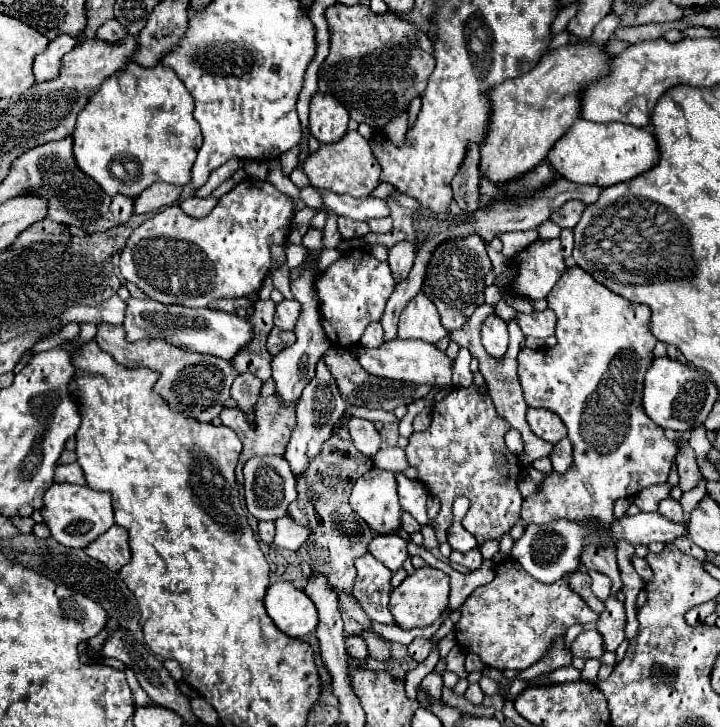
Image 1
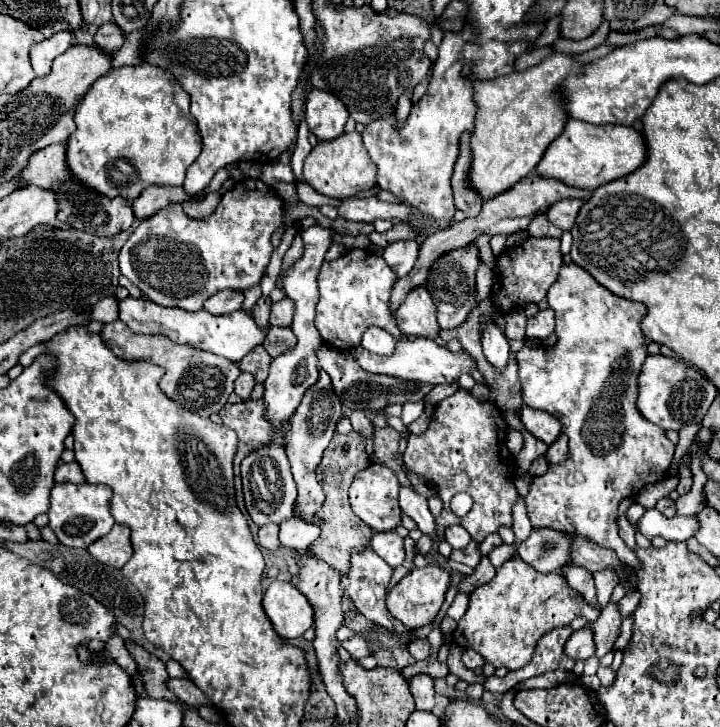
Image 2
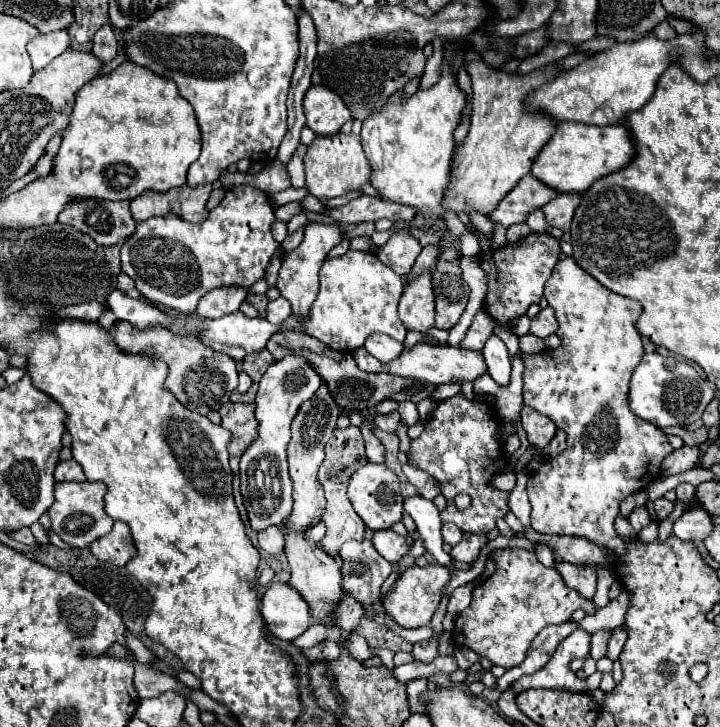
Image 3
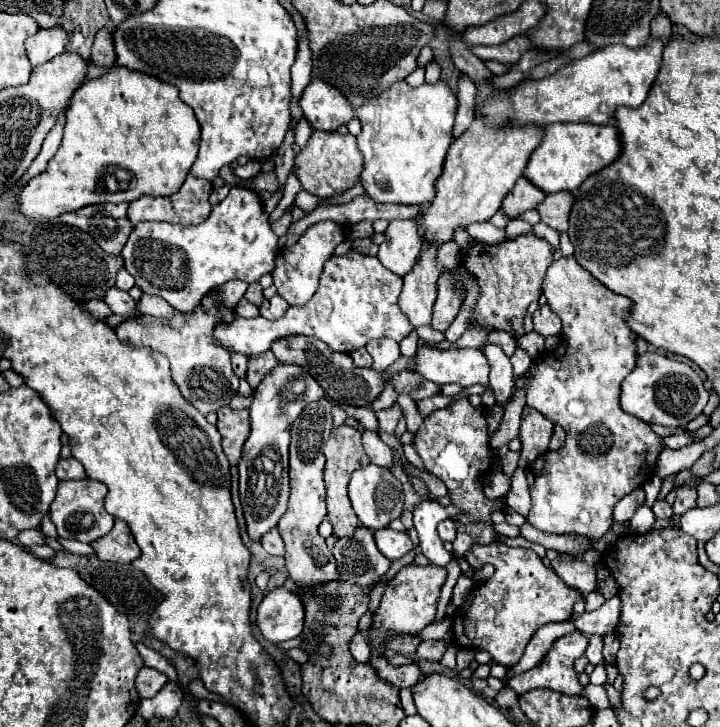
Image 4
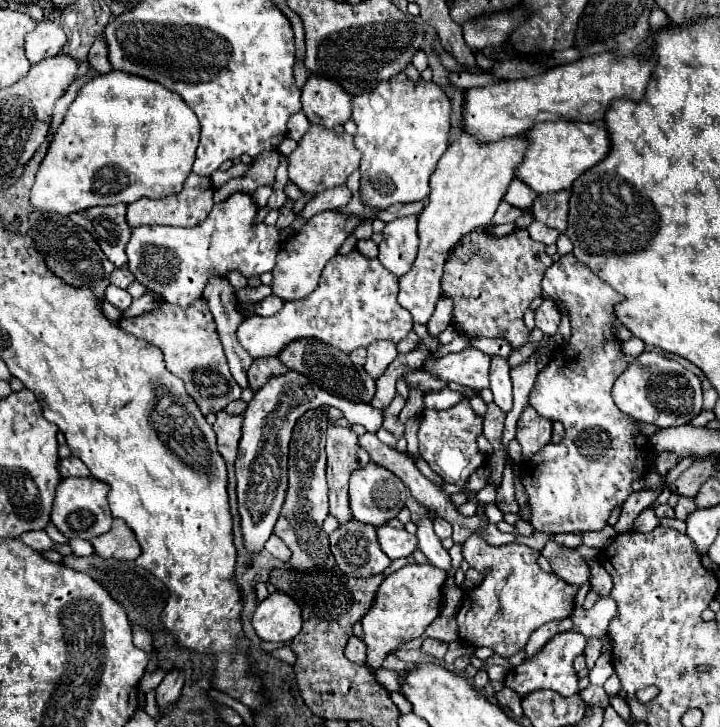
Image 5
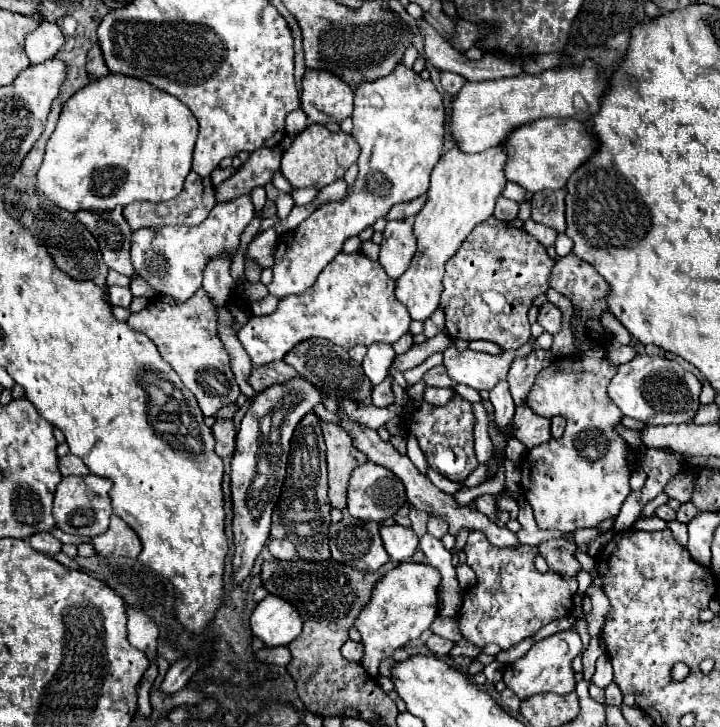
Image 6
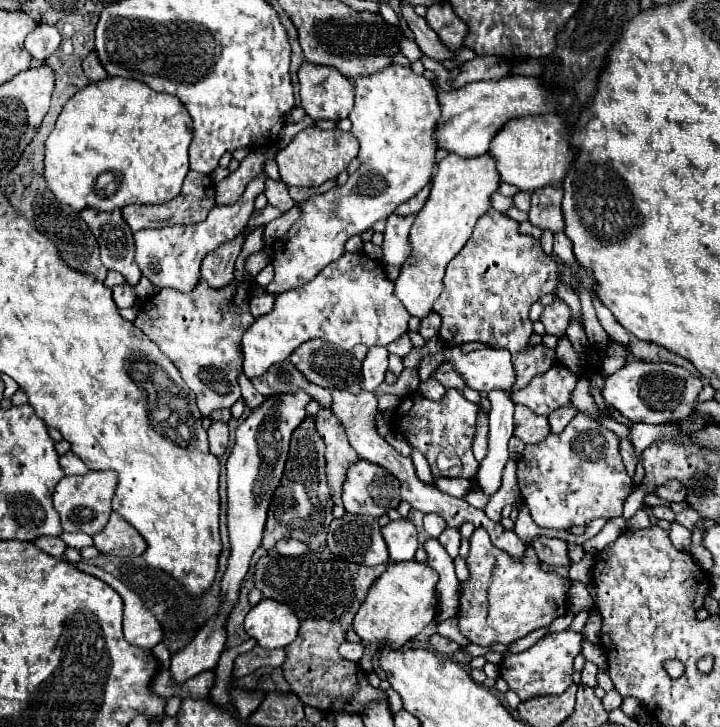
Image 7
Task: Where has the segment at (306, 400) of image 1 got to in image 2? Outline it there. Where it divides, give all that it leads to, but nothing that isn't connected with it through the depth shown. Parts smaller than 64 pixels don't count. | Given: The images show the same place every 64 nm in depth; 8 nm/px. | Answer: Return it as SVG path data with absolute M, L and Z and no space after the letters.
M320 370L318 382L306 392L306 396L302 398L300 406L296 408L296 412L290 420L292 428L290 428L288 442L286 442L286 454L288 454L288 460L290 460L294 482L298 486L298 498L296 498L296 504L294 504L294 518L298 518L302 522L312 522L312 518L316 516L316 512L324 504L322 486L316 482L316 468L322 460L322 454L324 454L326 446L332 440L332 434L336 430L336 422L340 420L340 416L342 416L342 404L332 390L330 376Z

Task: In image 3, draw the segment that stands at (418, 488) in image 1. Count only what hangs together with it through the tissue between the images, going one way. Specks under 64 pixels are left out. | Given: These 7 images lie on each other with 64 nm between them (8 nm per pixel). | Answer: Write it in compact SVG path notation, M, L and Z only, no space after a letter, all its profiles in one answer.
M412 496L404 500L404 510L414 518L416 530L424 542L426 552L438 562L438 564L450 564L452 558L442 550L442 536L440 536L440 510L434 506L434 502Z

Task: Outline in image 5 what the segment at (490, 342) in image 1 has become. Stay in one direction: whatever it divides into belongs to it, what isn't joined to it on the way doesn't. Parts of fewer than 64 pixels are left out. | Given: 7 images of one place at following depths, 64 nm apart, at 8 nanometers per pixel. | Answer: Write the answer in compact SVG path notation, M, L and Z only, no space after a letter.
M500 356L492 358L490 390L494 394L494 404L504 414L508 414L512 408L512 382L510 382L510 364L506 358L500 358Z

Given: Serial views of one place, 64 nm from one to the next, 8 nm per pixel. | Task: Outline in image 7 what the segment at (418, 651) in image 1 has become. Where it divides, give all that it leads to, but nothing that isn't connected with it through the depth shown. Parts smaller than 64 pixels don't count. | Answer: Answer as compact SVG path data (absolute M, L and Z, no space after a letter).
M432 634L430 636L430 644L442 656L450 656L450 654L454 654L454 652L460 650L460 646L456 642L452 642L452 640L448 640L448 638L440 636L440 634Z

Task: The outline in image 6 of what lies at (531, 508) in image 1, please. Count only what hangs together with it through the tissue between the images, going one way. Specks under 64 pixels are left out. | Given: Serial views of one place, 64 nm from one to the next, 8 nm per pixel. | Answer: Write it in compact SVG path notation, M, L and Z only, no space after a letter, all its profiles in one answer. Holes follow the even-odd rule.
M574 254L558 258L552 268L550 286L564 294L574 306L578 306L582 320L586 320L588 316L600 318L600 314L608 310L608 284L604 282L604 278L598 276L598 272L590 264L582 262ZM588 334L588 340L584 342L584 346L576 346L576 354L572 358L560 358L552 362L546 370L542 370L536 376L532 390L524 400L524 404L540 416L552 418L560 414L568 420L566 432L558 440L552 438L546 444L540 444L540 450L530 450L520 462L524 498L532 506L536 524L540 528L556 528L564 534L570 534L576 528L594 528L606 518L616 518L622 502L630 494L628 480L632 470L628 468L624 458L628 444L614 430L614 426L622 418L622 412L618 412L616 404L606 394L608 380L614 374L616 368L610 366L606 350Z

